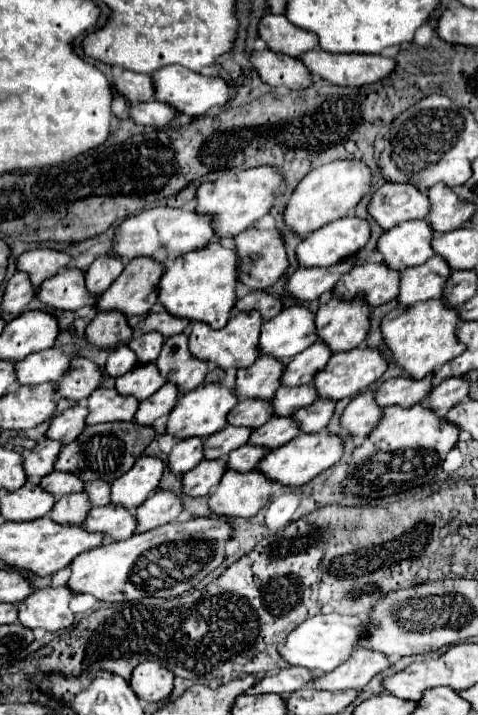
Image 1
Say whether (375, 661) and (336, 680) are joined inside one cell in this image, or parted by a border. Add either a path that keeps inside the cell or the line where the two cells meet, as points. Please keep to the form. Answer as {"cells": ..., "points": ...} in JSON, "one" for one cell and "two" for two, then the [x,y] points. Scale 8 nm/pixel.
{"cells":"one","points":[[355,670]]}

